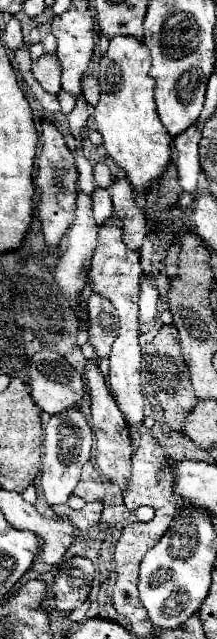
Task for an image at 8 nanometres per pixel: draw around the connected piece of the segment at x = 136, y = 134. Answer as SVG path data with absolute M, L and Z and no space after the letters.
M114 36L100 58L100 102L96 104L96 126L112 162L124 170L136 190L146 192L170 164L170 134L158 120L154 104L154 78L148 76L150 52L134 36Z

